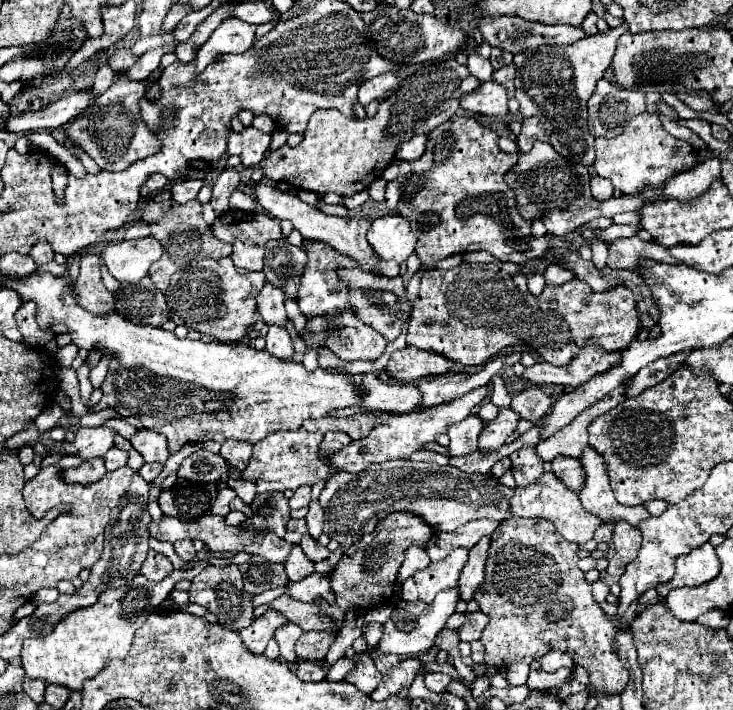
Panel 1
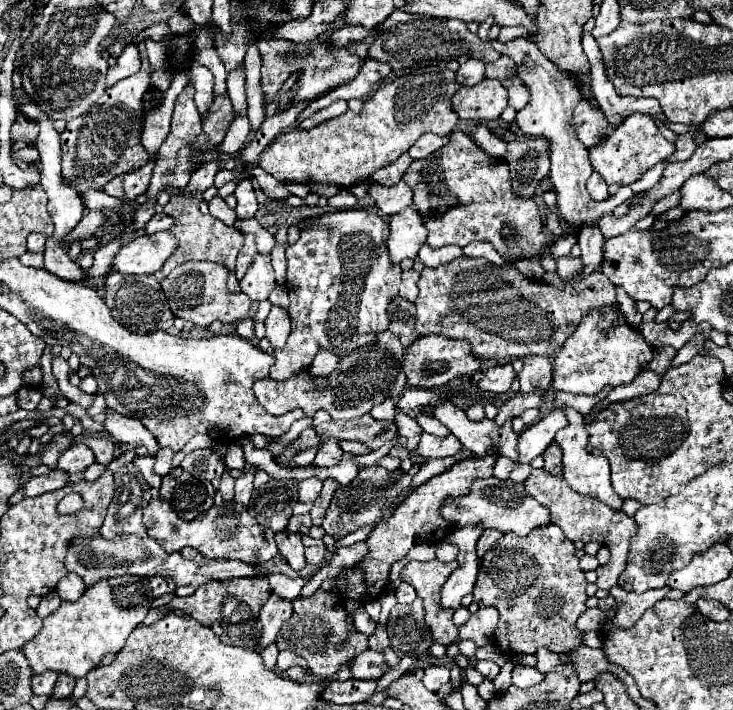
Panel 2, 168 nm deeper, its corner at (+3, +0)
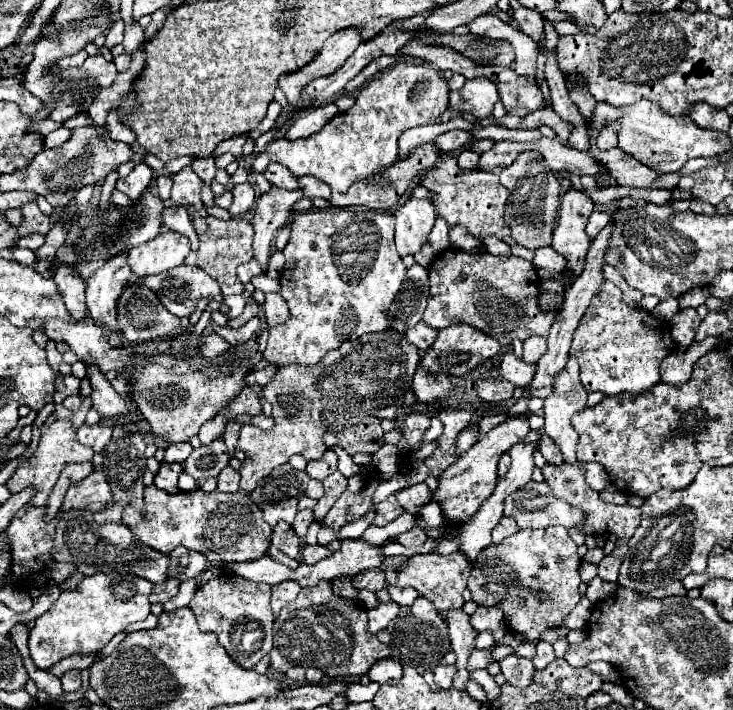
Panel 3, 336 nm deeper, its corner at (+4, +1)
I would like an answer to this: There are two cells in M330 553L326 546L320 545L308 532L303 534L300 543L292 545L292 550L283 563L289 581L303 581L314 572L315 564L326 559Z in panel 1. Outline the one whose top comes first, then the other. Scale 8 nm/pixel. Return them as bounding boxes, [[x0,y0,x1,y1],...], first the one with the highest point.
[[299,532,331,564],[283,544,315,582]]

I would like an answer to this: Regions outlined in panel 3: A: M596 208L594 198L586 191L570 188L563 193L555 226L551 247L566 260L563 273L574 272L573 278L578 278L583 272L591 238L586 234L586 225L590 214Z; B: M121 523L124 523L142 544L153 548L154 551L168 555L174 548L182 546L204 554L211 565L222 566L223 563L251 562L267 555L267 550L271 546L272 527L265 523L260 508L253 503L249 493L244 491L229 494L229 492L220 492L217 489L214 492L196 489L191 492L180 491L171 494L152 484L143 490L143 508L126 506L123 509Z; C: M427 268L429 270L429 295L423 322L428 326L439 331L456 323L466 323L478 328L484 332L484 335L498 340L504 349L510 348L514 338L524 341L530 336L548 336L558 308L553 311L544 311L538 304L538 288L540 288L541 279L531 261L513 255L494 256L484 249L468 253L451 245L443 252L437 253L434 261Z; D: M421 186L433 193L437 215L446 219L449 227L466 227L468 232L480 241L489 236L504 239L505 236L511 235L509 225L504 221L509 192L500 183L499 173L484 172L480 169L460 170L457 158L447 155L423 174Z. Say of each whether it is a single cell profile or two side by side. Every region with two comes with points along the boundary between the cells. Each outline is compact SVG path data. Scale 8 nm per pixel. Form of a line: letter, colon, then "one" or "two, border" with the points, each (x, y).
A: one
B: one
C: one
D: one

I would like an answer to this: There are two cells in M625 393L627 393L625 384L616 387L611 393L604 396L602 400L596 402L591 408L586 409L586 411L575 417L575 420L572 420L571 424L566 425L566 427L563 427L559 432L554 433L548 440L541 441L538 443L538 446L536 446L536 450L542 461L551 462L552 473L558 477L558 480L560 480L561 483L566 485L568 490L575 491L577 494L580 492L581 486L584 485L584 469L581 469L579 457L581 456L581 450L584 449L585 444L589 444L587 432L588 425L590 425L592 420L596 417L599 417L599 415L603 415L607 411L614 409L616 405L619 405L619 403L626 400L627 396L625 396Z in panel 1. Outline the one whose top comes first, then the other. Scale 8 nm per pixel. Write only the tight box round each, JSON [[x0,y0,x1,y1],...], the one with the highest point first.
[[536,384,627,462],[551,455,584,492]]

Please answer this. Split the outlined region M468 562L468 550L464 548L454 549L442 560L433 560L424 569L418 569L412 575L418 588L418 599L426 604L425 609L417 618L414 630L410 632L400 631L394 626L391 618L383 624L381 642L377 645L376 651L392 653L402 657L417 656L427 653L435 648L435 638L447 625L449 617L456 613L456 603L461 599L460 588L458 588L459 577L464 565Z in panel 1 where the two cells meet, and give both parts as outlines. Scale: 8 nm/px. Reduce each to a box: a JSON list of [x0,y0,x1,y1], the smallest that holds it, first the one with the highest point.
[[412,549,468,604],[376,584,461,657]]

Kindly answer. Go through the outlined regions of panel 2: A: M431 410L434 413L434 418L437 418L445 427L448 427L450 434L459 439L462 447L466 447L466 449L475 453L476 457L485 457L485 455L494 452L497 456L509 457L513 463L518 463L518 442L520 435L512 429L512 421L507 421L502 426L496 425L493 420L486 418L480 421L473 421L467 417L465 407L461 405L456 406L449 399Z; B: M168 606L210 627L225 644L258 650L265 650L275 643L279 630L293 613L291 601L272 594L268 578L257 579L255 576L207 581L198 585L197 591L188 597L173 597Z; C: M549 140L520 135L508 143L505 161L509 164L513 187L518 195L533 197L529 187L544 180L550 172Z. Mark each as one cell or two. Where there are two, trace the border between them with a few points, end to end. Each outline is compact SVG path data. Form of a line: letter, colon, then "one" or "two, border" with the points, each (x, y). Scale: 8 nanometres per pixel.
A: one
B: two, border (271, 593), (258, 611), (257, 620), (260, 625), (260, 633), (256, 642), (257, 648)
C: one

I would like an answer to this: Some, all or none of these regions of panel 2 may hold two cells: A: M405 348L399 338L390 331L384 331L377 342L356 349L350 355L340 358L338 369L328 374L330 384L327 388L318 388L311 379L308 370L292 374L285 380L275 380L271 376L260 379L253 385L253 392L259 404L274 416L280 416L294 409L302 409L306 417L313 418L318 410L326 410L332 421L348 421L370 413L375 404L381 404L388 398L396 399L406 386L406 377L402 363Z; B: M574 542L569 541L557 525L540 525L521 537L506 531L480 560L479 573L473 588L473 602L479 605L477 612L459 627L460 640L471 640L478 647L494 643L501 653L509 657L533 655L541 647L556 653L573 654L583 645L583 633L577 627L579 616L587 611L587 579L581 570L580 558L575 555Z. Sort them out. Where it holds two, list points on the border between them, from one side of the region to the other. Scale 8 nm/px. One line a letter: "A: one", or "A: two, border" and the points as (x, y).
A: one
B: two, border (479, 608), (492, 606), (498, 613), (497, 622), (491, 637), (492, 642)

